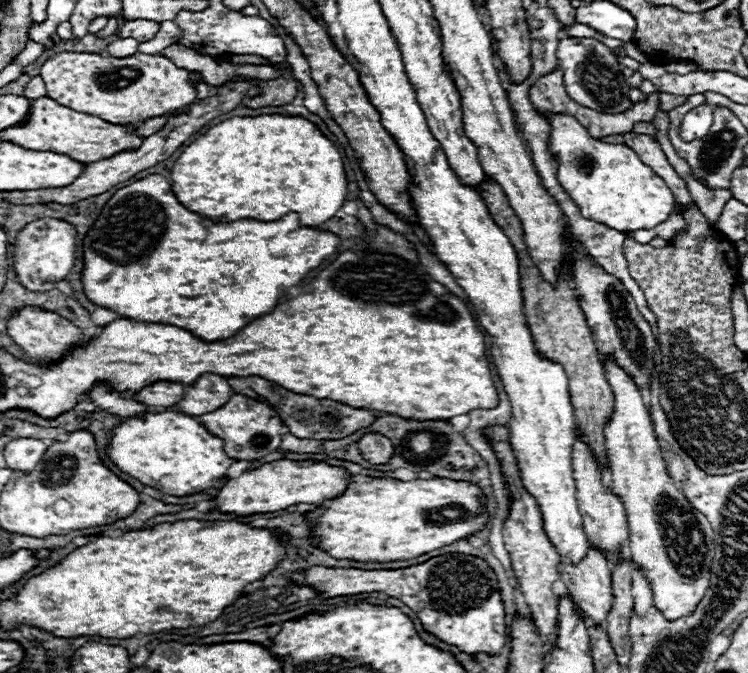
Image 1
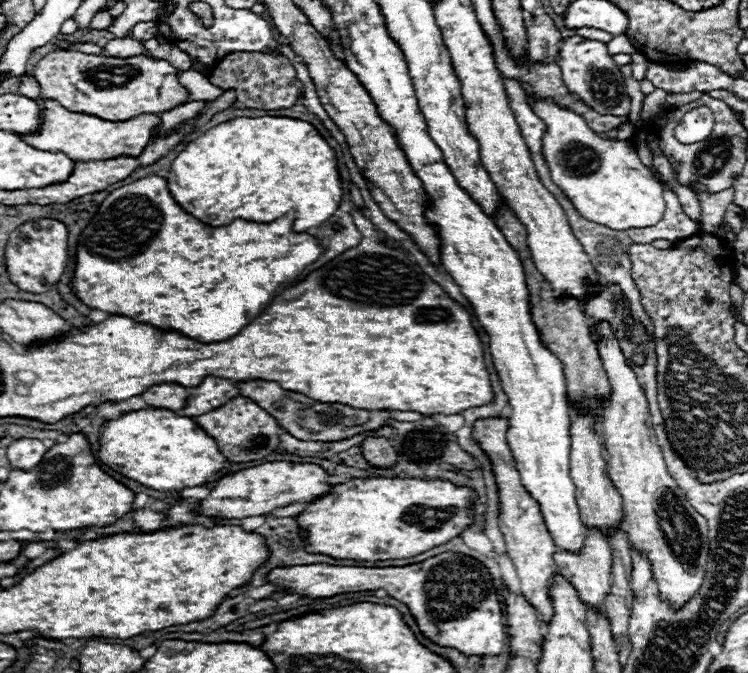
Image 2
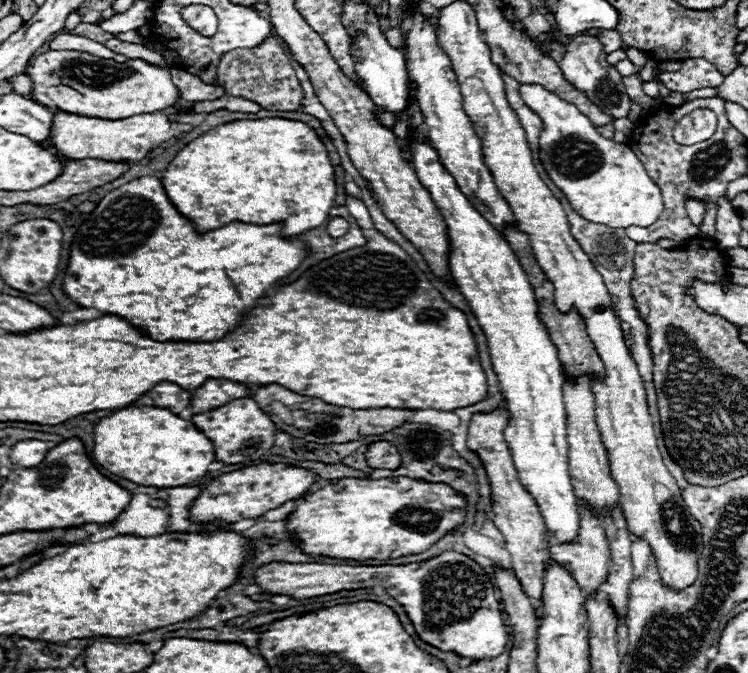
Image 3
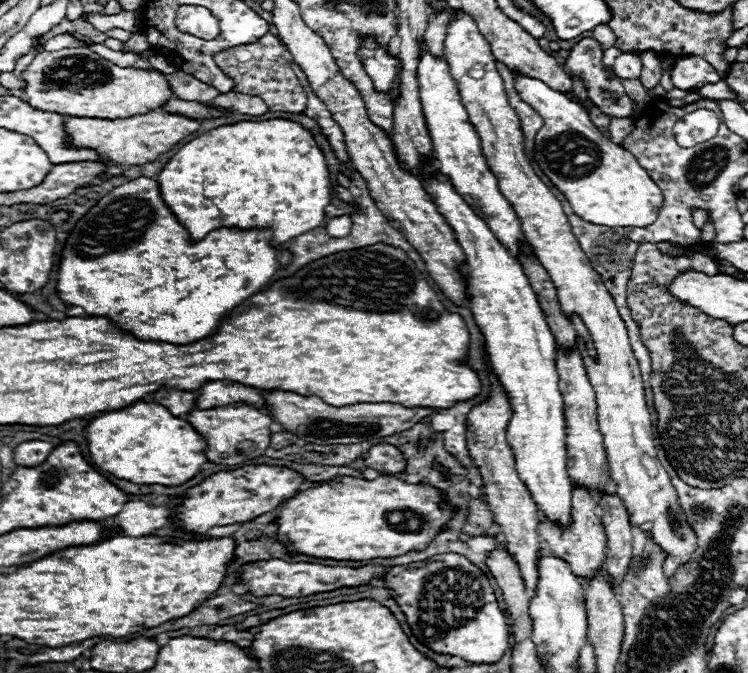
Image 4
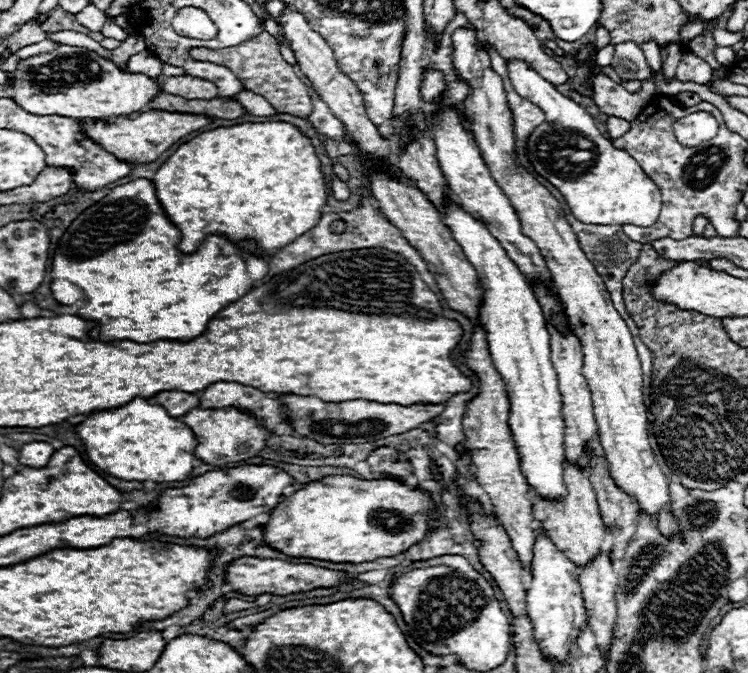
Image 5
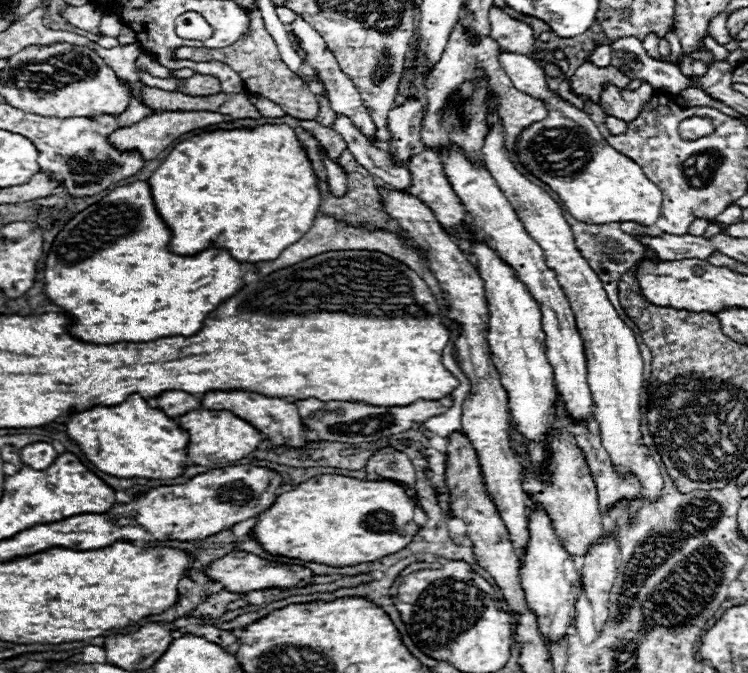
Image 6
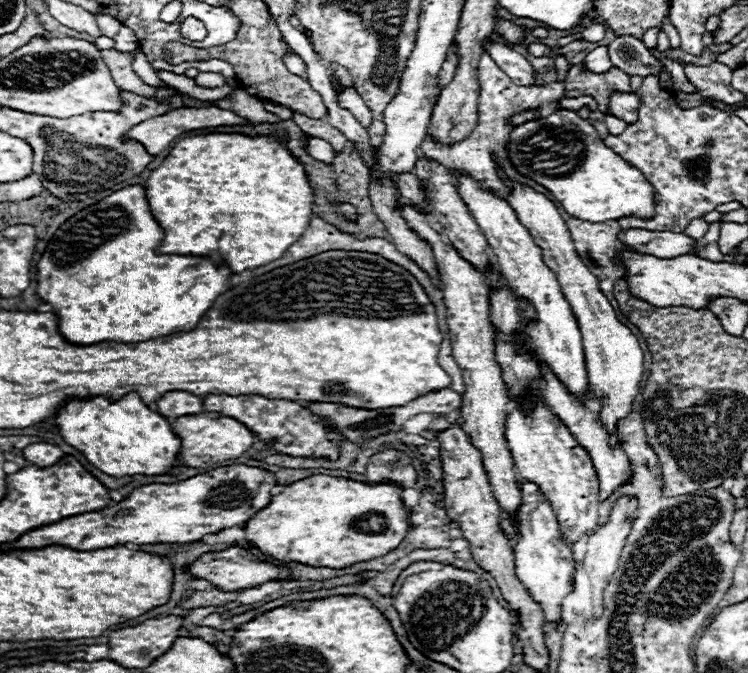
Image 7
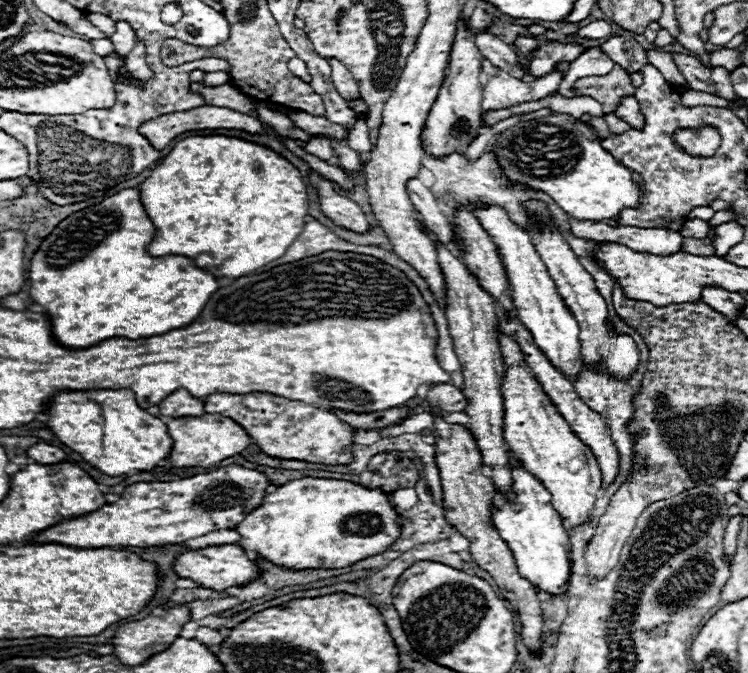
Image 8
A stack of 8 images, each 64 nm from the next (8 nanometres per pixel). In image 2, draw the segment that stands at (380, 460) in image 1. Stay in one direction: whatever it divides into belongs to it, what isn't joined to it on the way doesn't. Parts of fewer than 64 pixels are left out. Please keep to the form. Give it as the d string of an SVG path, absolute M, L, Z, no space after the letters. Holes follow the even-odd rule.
M382 436L366 438L362 442L362 454L372 466L380 466L380 468L392 466L396 462L396 456L398 456L396 448L392 448L392 444Z

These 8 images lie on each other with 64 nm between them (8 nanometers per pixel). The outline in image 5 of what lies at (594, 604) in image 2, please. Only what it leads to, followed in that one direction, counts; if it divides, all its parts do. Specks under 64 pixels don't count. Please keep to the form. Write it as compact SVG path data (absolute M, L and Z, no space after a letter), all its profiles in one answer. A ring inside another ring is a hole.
M564 462L564 482L568 486L568 496L558 502L542 500L540 496L532 498L534 504L534 524L536 528L544 528L548 538L554 542L554 546L576 566L586 566L592 562L602 546L602 540L606 536L606 528L602 522L602 516L598 512L596 494L592 490L592 484L588 480L588 474L580 472L576 466L570 466Z

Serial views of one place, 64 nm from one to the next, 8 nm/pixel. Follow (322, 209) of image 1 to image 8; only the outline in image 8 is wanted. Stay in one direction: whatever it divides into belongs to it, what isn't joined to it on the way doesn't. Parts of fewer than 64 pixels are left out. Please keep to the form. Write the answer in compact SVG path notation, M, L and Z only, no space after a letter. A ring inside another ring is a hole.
M188 136L180 142L174 144L174 148L170 150L170 154L162 160L162 164L158 168L152 170L152 174L140 184L140 196L142 196L142 204L146 214L150 216L152 224L158 230L156 240L152 242L152 246L148 248L150 256L164 256L164 254L180 254L180 256L188 256L192 258L200 268L210 270L216 278L240 278L240 276L248 276L254 270L258 270L260 266L270 264L272 260L278 260L280 256L284 256L286 248L302 234L304 226L306 226L306 216L308 216L308 188L302 180L300 170L290 164L286 158L282 158L280 154L276 154L274 150L256 144L256 142L248 142L242 138L234 138L234 136Z

